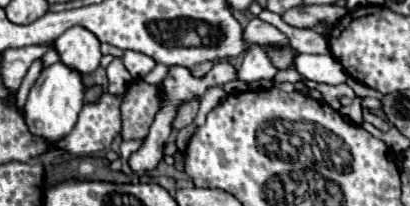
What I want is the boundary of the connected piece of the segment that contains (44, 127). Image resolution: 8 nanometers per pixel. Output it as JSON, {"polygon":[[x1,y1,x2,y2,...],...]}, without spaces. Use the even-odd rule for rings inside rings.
{"polygon":[[54,63,42,69,40,77,30,89,30,95,24,107,24,119,26,119,28,131,34,137,44,139,46,143,58,143,74,129,78,115,82,111,82,99,84,99,84,85,82,85,82,77,76,71,70,71,62,63]]}

